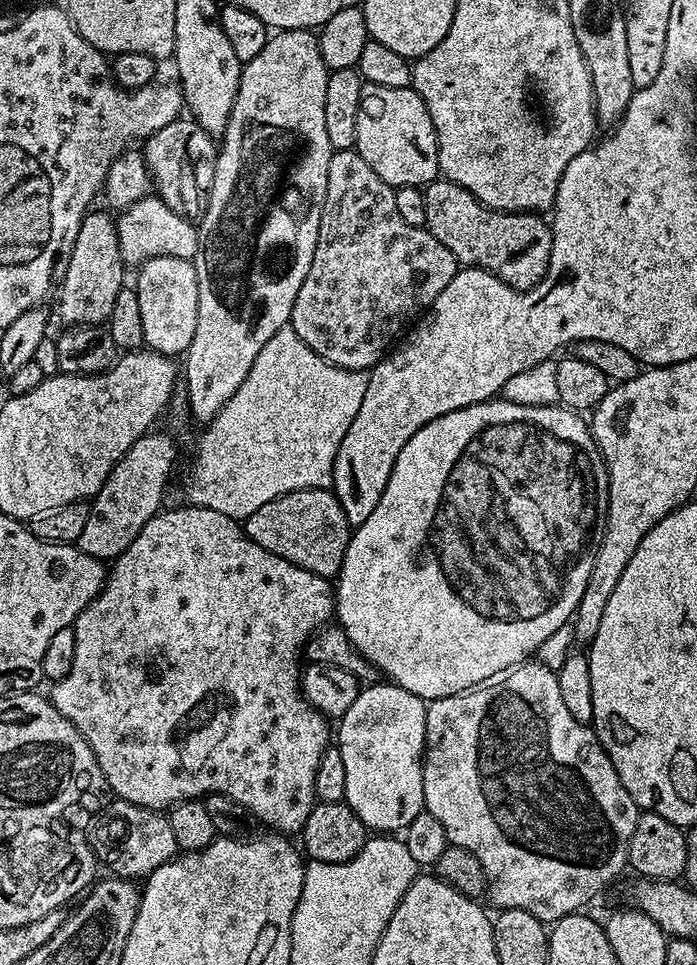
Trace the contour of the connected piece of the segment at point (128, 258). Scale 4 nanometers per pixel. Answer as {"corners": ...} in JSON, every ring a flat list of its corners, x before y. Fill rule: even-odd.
{"corners":[[149,194,123,209,124,217,115,221,116,235,120,238,120,259,125,265,139,266,159,256,173,256,195,261,200,248,197,225,184,216,174,214,159,196]]}

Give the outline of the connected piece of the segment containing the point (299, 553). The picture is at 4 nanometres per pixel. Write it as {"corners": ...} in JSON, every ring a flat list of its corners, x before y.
{"corners":[[327,487,282,494,274,498,274,502,266,502,266,506,258,506,254,514,246,517,242,527,251,540,270,550,270,554,278,554,278,558,286,558,299,568,325,578,339,577,354,531,348,511,342,507,335,492]]}

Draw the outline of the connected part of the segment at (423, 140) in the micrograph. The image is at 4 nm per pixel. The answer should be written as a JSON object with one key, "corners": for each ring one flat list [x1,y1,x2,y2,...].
{"corners":[[365,83,362,96,358,102,358,130,354,151,366,158,366,166,382,178,390,187,397,189,402,186,427,186,441,175,440,159,438,158,438,138,434,130,434,122,430,118,430,110,426,110,426,102,415,88,395,88]]}

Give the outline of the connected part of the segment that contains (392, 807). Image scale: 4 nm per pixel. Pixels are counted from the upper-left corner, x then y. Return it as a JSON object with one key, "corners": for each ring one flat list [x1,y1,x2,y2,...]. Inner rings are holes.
{"corners":[[391,682,376,683,361,687,350,710,346,710,346,714,338,720,338,747,342,754,342,766,346,766,344,800,352,807,354,814,358,814,365,828,376,834,396,834,414,822,419,812,424,811,422,770,428,704,421,696,410,694,410,690,402,690,402,686]]}

